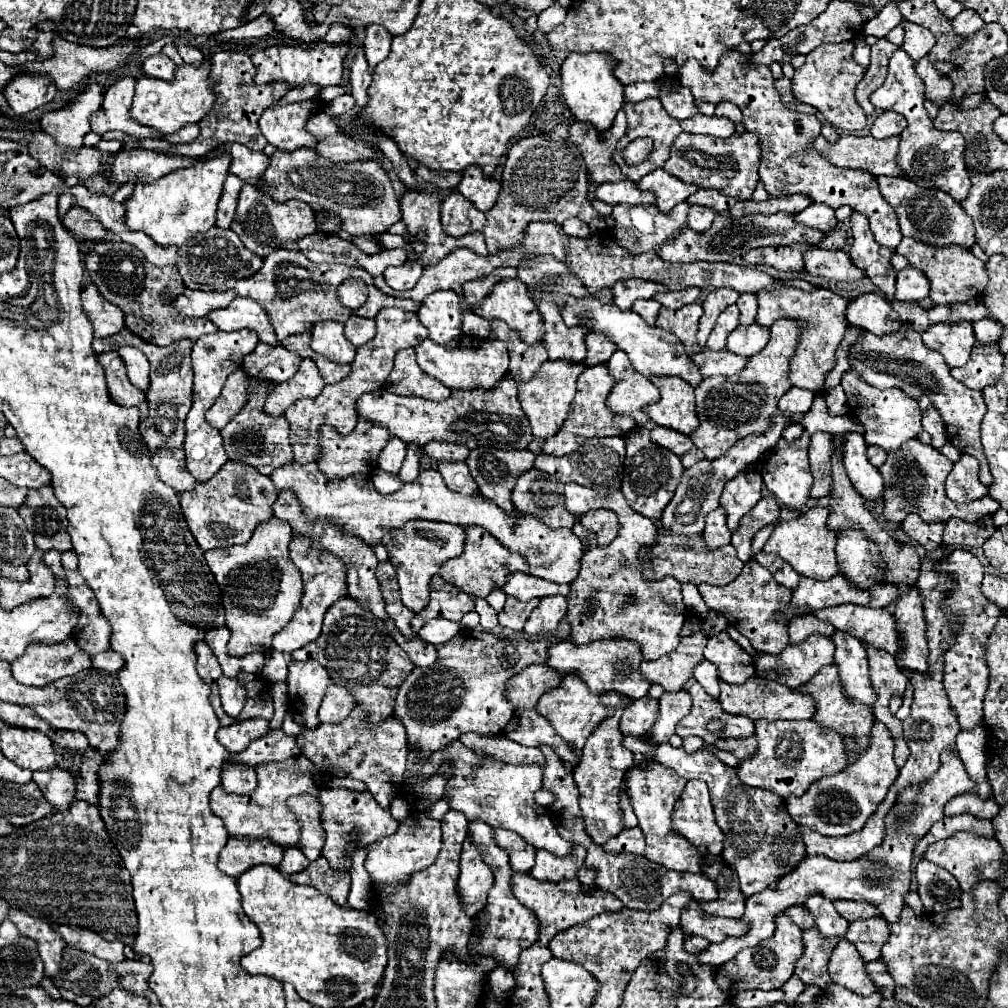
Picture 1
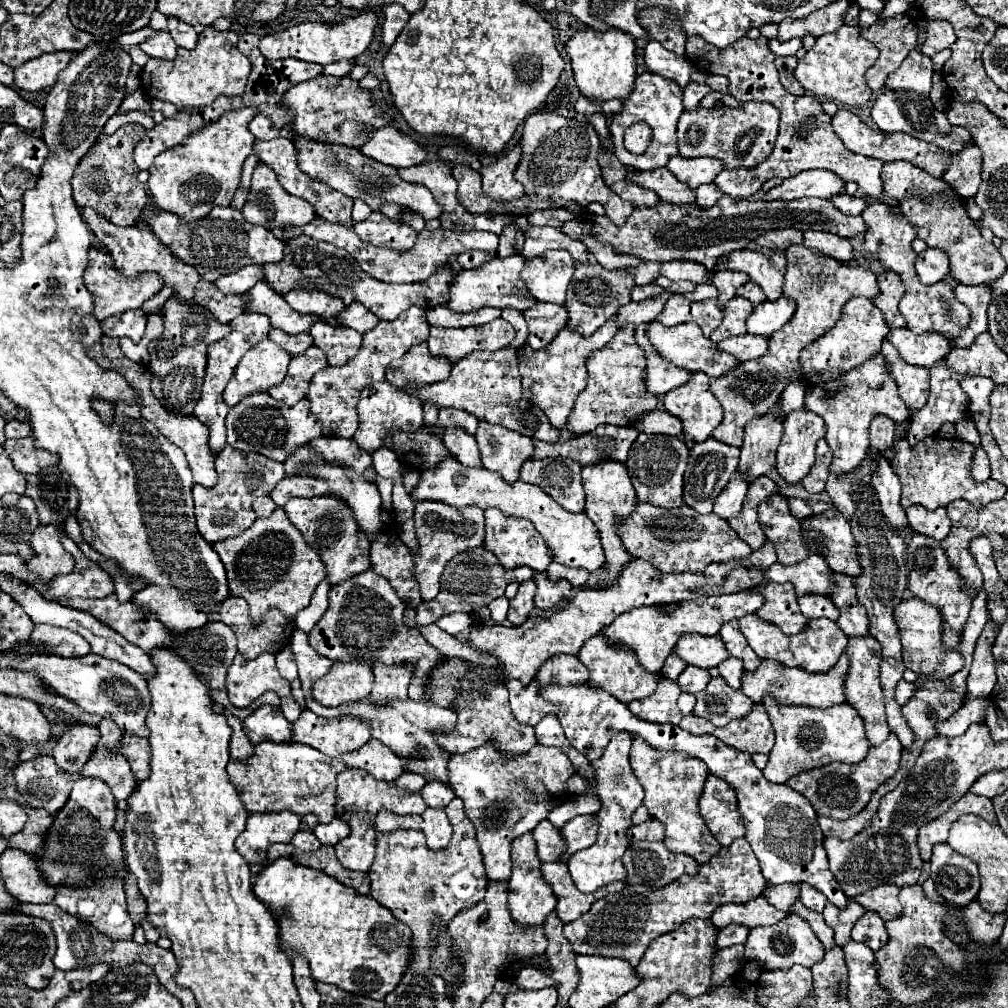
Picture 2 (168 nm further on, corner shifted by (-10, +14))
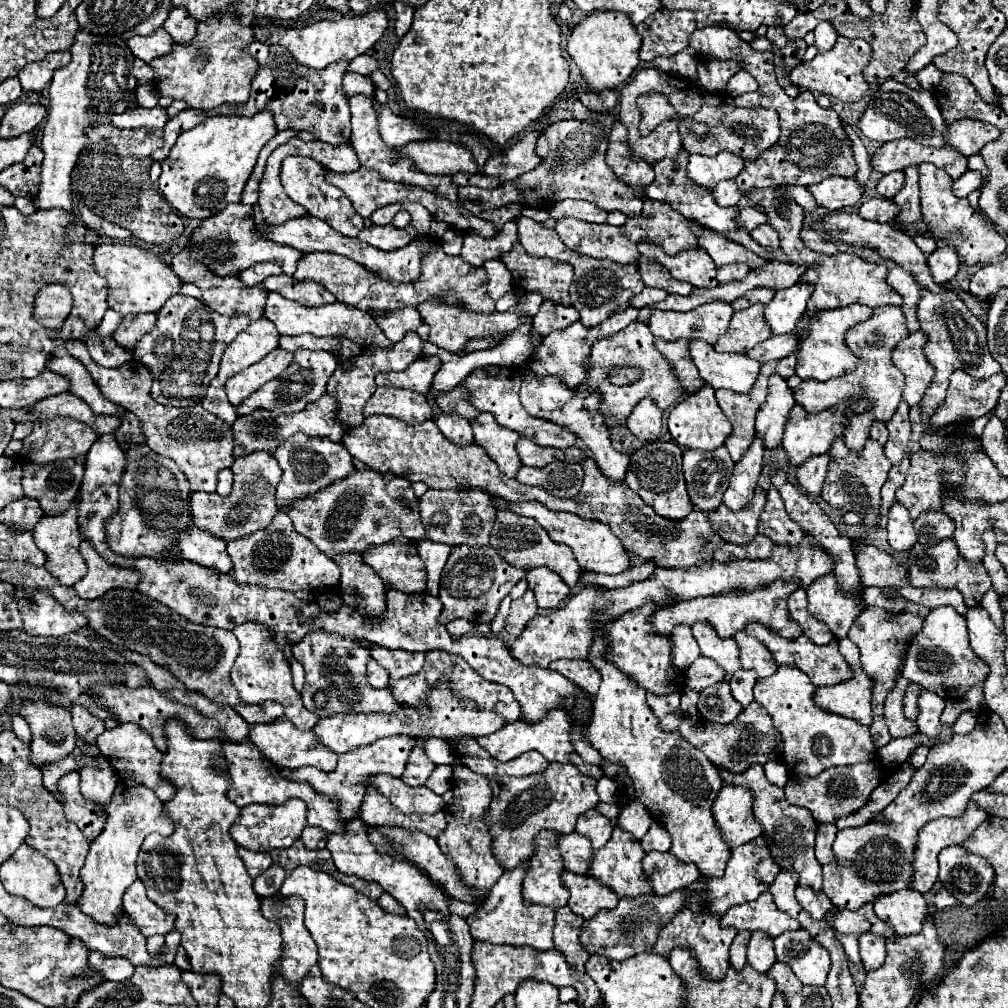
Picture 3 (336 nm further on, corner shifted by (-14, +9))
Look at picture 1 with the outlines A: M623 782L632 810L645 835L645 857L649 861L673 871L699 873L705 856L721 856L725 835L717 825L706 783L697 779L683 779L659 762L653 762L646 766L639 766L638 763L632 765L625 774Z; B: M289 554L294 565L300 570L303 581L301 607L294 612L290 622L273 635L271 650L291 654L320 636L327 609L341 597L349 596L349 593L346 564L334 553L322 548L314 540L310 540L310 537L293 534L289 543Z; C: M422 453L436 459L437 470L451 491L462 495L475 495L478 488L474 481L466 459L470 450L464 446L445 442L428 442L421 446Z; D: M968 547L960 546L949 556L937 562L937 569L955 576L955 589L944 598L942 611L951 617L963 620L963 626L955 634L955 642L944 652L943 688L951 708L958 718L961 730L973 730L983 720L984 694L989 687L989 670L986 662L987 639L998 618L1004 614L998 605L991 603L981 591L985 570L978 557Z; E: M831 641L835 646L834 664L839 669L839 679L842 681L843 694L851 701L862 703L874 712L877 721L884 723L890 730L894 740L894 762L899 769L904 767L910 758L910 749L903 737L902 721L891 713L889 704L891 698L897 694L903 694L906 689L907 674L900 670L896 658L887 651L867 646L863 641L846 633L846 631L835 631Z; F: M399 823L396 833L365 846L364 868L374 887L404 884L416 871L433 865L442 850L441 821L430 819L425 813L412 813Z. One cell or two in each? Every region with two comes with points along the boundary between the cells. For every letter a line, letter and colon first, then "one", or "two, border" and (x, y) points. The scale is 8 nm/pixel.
A: two, border (687, 780), (671, 812), (672, 828), (681, 834), (703, 857)
B: one
C: two, border (438, 462), (440, 460), (463, 460), (465, 462)
D: one
E: two, border (864, 643), (862, 645), (867, 656), (869, 682), (876, 695), (872, 709)
F: one

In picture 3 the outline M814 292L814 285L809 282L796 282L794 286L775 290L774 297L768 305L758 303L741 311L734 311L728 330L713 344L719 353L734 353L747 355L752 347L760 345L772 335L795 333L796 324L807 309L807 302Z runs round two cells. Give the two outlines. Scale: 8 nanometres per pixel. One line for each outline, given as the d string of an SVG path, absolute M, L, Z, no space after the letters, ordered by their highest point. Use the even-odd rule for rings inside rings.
M796 282L794 286L775 290L774 297L764 309L764 317L773 335L795 333L796 324L807 309L807 302L814 292L809 282Z
M758 303L741 311L734 311L728 330L713 344L719 353L747 355L752 347L760 345L773 335L764 317L765 304Z

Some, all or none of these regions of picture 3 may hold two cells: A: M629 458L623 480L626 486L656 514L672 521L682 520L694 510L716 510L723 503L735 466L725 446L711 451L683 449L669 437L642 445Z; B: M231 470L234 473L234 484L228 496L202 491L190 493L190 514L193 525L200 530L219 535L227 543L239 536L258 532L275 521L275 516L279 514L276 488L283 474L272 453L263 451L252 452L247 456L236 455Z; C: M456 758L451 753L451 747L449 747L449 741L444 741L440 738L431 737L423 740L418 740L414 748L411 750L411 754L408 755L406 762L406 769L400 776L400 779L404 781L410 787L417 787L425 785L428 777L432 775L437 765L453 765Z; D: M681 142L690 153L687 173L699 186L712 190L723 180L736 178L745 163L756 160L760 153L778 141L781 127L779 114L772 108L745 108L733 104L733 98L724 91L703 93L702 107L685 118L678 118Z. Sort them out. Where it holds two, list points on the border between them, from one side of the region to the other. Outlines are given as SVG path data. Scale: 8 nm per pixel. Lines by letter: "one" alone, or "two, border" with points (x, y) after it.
A: two, border (683, 449), (680, 469), (689, 500), (695, 509)
B: one
C: two, border (422, 740), (425, 753), (436, 765)
D: two, border (690, 155), (700, 153), (711, 156), (720, 150), (726, 150), (735, 153), (745, 162)

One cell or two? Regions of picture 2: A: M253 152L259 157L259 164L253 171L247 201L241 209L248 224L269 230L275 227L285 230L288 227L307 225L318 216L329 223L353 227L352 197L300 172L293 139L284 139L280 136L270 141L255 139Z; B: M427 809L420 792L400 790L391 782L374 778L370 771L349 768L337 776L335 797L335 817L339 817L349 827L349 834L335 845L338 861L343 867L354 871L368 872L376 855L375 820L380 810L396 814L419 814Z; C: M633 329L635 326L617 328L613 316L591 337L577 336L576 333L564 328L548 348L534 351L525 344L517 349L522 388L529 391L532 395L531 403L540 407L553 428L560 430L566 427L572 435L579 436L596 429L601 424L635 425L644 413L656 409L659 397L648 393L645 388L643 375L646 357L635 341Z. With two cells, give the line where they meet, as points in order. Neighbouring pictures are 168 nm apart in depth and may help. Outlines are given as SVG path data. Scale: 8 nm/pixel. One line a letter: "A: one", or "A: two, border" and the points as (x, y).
A: two, border (259, 163), (265, 164), (276, 175), (277, 181), (291, 194), (304, 198), (317, 215)
B: one
C: two, border (618, 328), (606, 344), (587, 359), (587, 381), (576, 397), (565, 426)

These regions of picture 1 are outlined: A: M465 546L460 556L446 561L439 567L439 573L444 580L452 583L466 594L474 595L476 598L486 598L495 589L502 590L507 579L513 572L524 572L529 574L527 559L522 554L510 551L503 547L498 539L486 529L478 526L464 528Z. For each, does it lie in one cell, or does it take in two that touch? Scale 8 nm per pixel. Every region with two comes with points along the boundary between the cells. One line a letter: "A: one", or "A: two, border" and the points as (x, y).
A: one

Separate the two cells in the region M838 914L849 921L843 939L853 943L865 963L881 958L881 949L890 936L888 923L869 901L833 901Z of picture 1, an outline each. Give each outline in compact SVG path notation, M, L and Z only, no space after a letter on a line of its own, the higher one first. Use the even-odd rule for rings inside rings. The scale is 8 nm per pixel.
M833 901L838 914L849 922L867 919L869 917L883 917L879 909L875 908L869 901Z
M869 917L849 922L843 939L853 943L862 960L868 963L881 958L881 949L889 936L886 919L883 917Z

